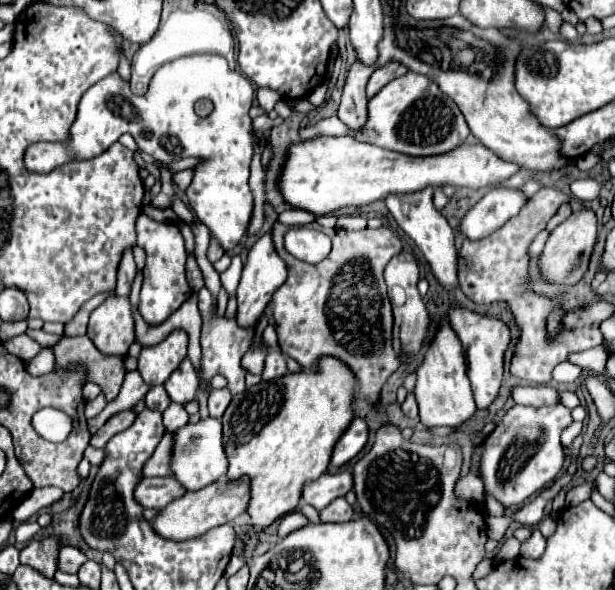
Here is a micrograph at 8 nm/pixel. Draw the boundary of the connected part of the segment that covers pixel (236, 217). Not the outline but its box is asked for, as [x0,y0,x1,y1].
[26,54,254,250]

